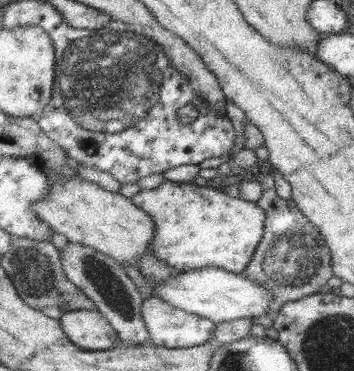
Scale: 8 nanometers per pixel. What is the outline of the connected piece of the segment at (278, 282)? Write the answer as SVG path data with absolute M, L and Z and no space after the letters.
M271 173L261 175L258 180L263 186L262 198L257 203L266 211L265 231L242 275L273 294L268 315L274 317L285 304L322 292L328 280L335 276L333 254L323 232L299 209L295 200L284 200L276 194Z

